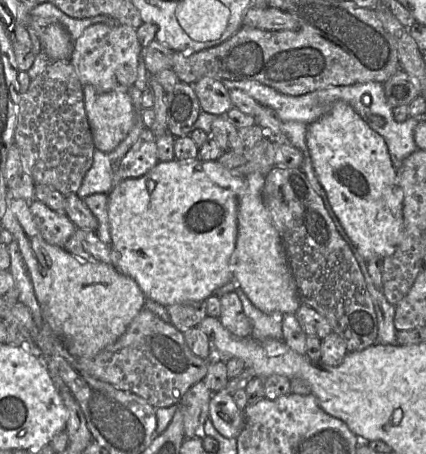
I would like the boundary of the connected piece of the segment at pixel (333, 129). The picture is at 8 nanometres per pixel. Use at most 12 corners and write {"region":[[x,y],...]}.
{"region":[[337,101],[307,125],[329,203],[366,262],[402,237],[384,138]]}

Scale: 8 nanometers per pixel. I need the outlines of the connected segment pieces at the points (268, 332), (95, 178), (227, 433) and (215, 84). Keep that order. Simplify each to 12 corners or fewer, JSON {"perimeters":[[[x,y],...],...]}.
{"perimeters":[[[235,292],[251,321],[251,337],[283,340],[281,312],[264,313]],[[142,91],[128,93],[134,124],[113,151],[94,150],[93,164],[77,192],[82,200],[112,190],[123,157],[145,129]],[[215,392],[209,417],[224,437],[244,428],[244,413],[233,396]],[[214,78],[190,84],[201,110],[225,116],[233,108],[229,91]]]}

